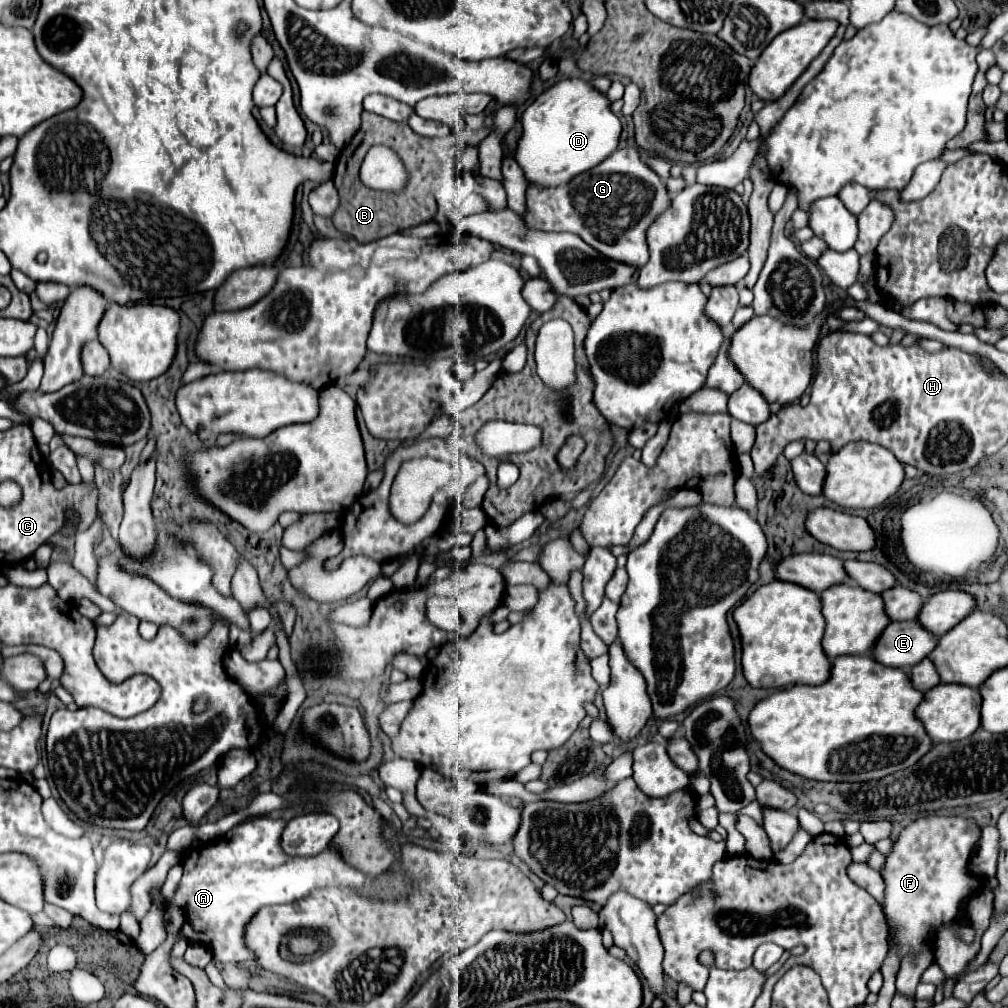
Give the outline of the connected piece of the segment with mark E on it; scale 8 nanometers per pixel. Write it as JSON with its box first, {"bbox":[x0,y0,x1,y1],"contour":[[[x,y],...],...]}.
{"bbox":[872,623,936,669],"contour":[[[890,623],[878,643],[874,643],[872,657],[880,665],[908,669],[920,659],[928,657],[928,653],[936,647],[934,635],[924,631],[924,627],[914,623]]]}

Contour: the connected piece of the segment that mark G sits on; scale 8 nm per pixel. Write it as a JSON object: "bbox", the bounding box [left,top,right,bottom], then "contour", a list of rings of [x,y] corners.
{"bbox":[520,147,670,269],"contour":[[[624,147],[624,149],[616,149],[598,167],[592,167],[590,171],[576,175],[570,183],[558,187],[542,187],[530,183],[526,189],[526,213],[522,213],[520,217],[524,219],[526,227],[534,231],[576,233],[582,241],[586,241],[590,247],[594,247],[608,259],[640,269],[648,261],[646,229],[668,205],[670,205],[670,195],[666,185],[660,181],[660,177],[654,171],[650,171],[650,167],[638,157],[638,151],[634,147]]]}

